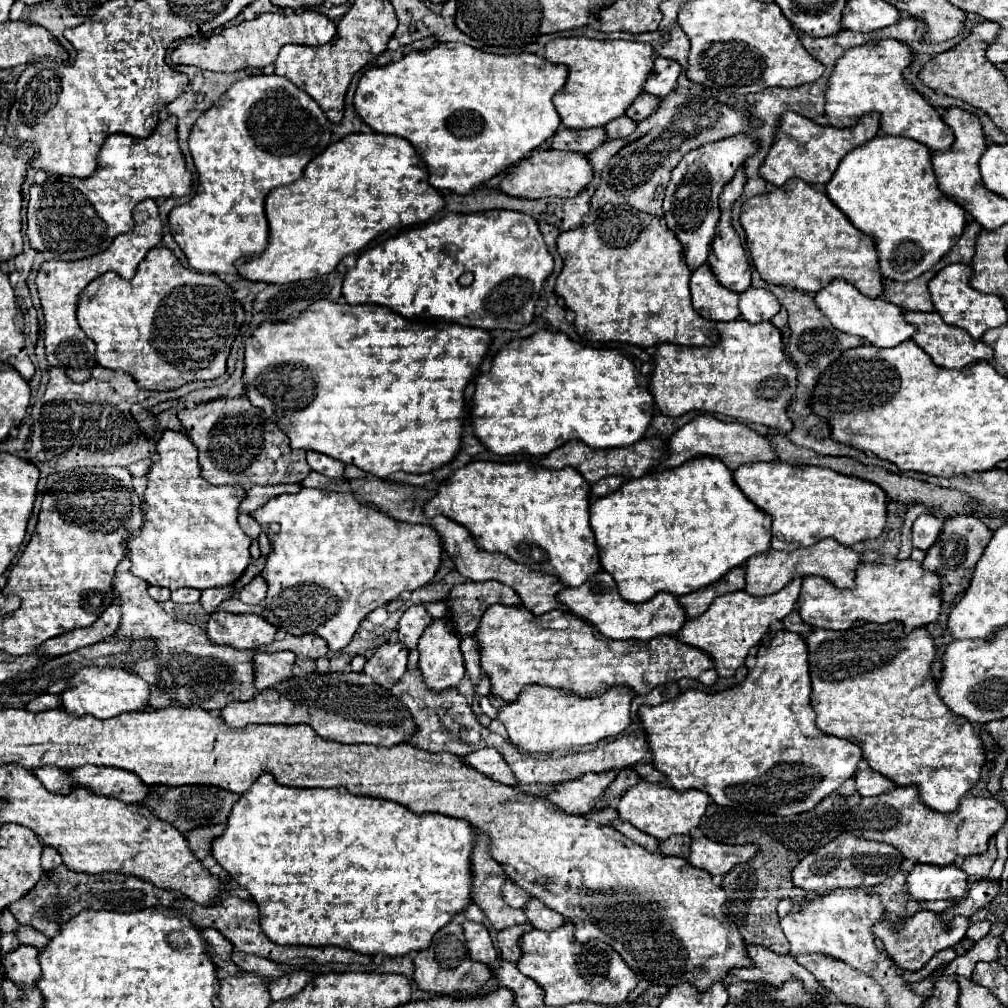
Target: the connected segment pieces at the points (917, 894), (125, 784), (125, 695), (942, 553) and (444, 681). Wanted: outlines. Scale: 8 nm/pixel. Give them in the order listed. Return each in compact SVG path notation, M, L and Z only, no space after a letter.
M915 864L915 868L907 874L907 892L913 900L953 900L963 898L967 894L967 874L957 866L929 866Z
M77 768L71 772L71 782L85 784L95 794L113 796L123 802L141 802L149 794L149 786L139 776L123 772L121 768Z
M81 668L71 678L71 686L59 694L63 710L71 716L95 716L95 718L113 718L123 712L147 708L149 686L137 674L125 668Z
M955 516L955 518L945 520L939 540L927 550L925 562L921 564L923 568L927 568L939 576L939 580L941 580L939 594L941 594L943 602L951 602L959 594L965 592L965 588L969 586L969 580L973 576L975 564L981 558L985 546L989 544L991 536L993 536L991 530L977 516Z
M451 610L445 612L443 618L437 618L431 622L429 628L425 628L425 632L421 634L419 638L419 670L423 672L423 678L425 678L425 684L431 688L431 690L445 690L445 688L451 688L451 686L457 686L459 680L463 678L465 674L465 664L463 664L463 654L459 650L459 644L461 644L461 636L457 636L457 630L453 626L453 620L451 620Z

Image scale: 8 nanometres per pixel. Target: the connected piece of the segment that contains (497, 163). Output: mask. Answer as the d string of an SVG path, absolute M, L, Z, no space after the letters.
M443 42L429 50L409 52L399 62L369 68L359 80L353 104L373 132L395 134L413 144L415 152L427 164L427 182L433 188L467 194L525 158L557 132L561 118L551 98L563 88L567 74L567 66L551 64L535 54L499 56L465 44Z

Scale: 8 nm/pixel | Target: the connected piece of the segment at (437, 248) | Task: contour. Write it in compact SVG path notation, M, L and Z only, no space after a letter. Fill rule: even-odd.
M487 210L487 212L475 212L475 214L447 214L445 218L441 218L439 222L429 222L429 224L421 224L421 226L413 226L409 230L405 230L403 234L399 234L397 238L391 238L387 240L385 244L381 246L375 246L375 248L369 248L365 250L359 258L357 258L357 264L345 272L345 278L343 278L343 298L347 300L347 304L381 304L381 306L387 306L391 308L393 312L397 312L399 316L407 318L407 320L419 320L419 318L443 318L443 320L449 320L449 322L457 322L461 326L477 326L477 328L483 328L483 330L495 330L495 328L505 328L505 330L519 330L527 324L533 322L533 316L535 316L535 304L539 300L539 294L541 294L541 288L543 288L543 282L547 280L547 276L553 272L553 258L551 254L547 252L547 246L543 242L543 236L537 228L537 222L527 216L527 214L521 214L521 212L513 212L513 210ZM463 272L473 272L475 274L475 282L467 288L459 286L457 284L457 278L463 274Z

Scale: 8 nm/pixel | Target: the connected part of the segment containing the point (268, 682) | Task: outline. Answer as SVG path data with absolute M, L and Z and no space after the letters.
M255 652L255 688L271 688L287 678L291 678L291 668L295 664L293 652Z

